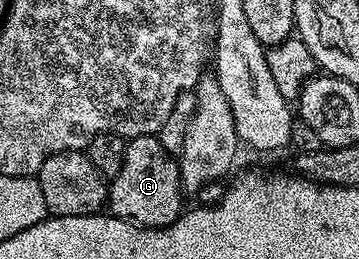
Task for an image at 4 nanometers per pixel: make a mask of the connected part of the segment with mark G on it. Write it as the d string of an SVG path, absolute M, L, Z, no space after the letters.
M142 134L139 138L132 138L127 142L125 160L121 164L121 172L109 182L109 210L114 217L131 222L134 226L142 226L149 230L160 230L162 226L171 226L179 215L184 213L183 198L185 191L179 175L179 163L159 143L158 137Z

